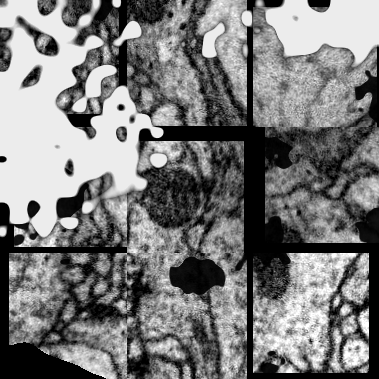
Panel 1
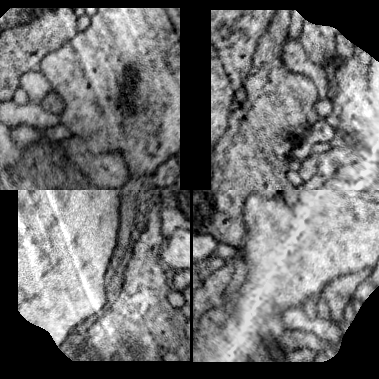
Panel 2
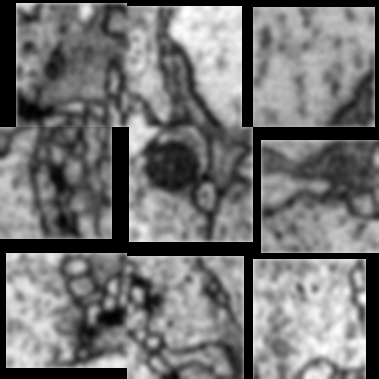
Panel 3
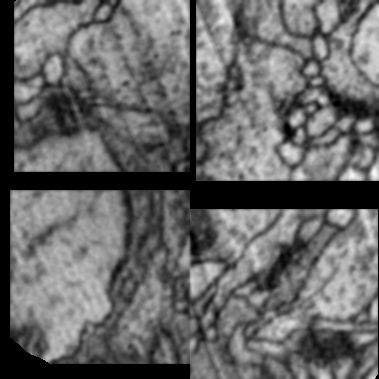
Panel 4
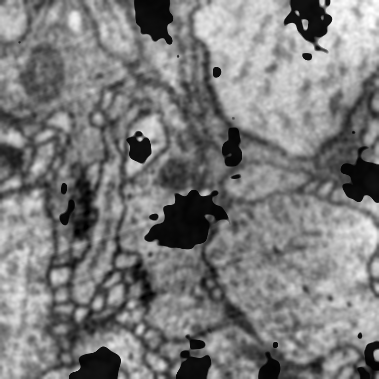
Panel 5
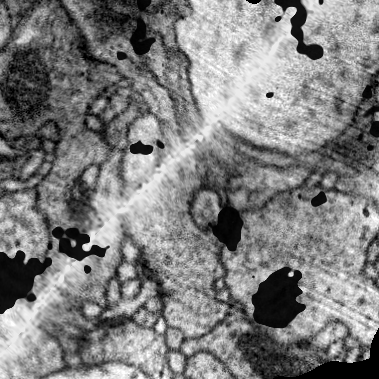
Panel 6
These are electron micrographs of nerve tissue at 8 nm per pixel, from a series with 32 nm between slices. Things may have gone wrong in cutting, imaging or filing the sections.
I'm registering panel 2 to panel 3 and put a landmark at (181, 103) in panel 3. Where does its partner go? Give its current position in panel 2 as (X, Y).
(134, 242)

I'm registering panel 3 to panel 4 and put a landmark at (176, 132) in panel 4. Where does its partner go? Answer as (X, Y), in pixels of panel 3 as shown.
(227, 186)

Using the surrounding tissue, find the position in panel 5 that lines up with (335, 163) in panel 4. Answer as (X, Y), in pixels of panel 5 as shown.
(84, 276)

